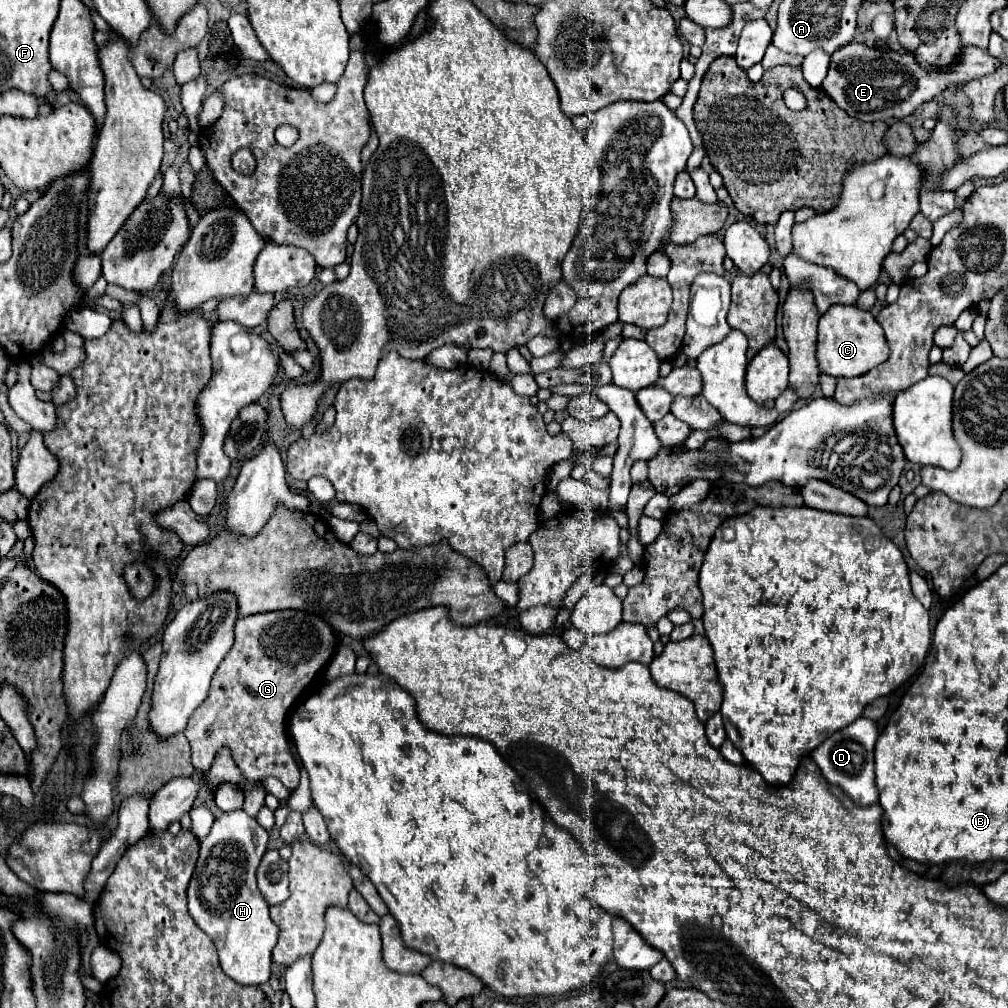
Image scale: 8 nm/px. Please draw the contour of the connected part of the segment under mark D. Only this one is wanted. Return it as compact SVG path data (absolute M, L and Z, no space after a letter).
M858 717L848 727L832 733L822 745L818 745L812 751L812 759L820 767L822 775L828 779L828 783L840 787L856 805L872 805L878 801L876 787L874 787L874 743L878 739L876 723Z

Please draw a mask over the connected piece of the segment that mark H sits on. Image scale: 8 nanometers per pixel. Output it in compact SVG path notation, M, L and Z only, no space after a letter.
M242 809L222 813L214 821L210 835L200 843L200 857L188 887L188 911L192 919L216 945L222 971L238 985L258 987L270 979L272 949L278 941L278 929L268 915L268 903L264 901L262 893L256 887L256 869L266 851L266 843L268 843L268 833L258 825L254 817L244 813Z

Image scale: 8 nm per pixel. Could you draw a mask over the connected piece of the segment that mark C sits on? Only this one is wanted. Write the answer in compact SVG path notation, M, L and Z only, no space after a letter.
M832 305L820 317L816 339L816 361L820 373L832 377L856 377L880 365L886 357L888 357L888 345L882 327L876 323L870 311L862 311L858 307Z

